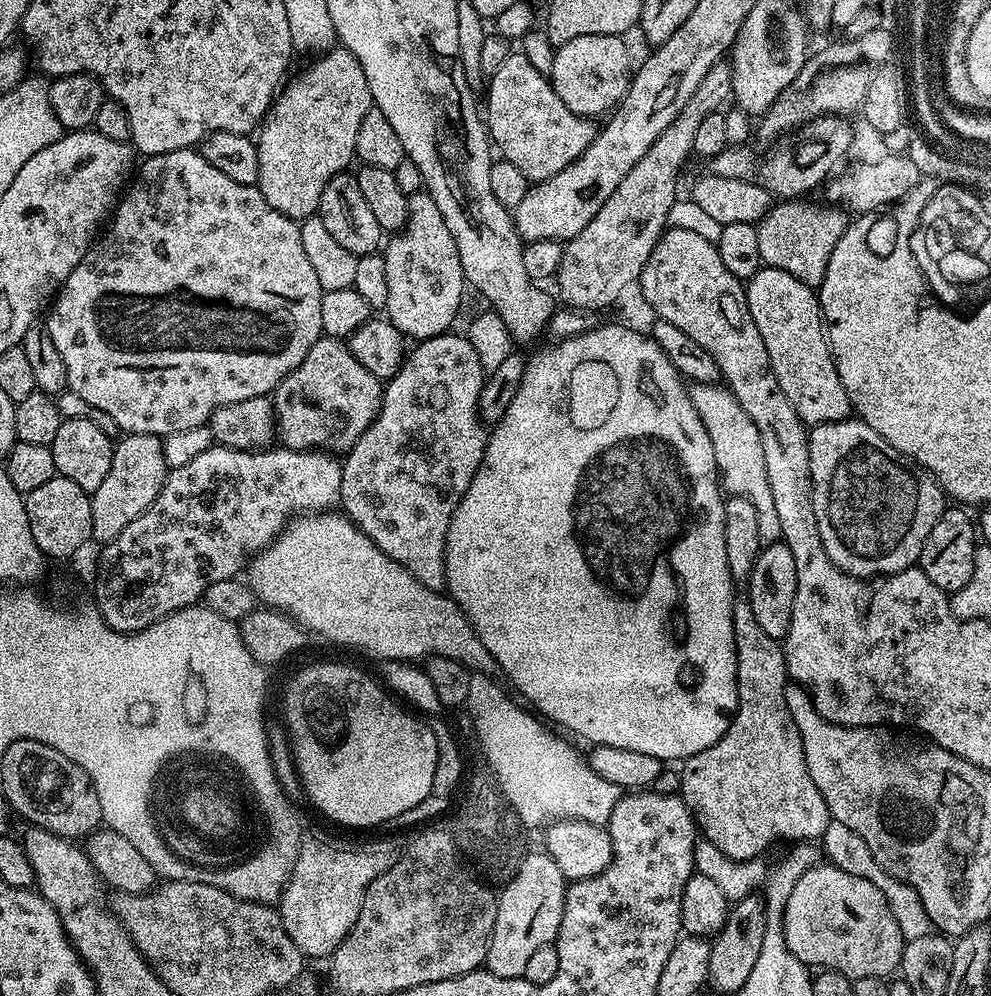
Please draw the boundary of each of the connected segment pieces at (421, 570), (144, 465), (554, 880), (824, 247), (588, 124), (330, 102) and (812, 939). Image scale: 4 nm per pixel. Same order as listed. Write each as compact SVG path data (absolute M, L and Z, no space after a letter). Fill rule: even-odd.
M449 330L443 336L419 341L415 345L416 349L413 352L411 349L407 353L404 365L398 370L398 374L394 374L391 380L383 385L380 412L374 418L371 426L362 434L362 438L358 438L355 446L349 448L343 457L344 469L342 470L342 486L339 498L343 511L372 539L374 546L378 546L378 550L382 550L387 556L394 558L394 562L398 562L406 570L410 570L410 574L414 574L414 578L421 580L427 588L437 590L445 587L444 547L446 546L446 533L450 526L450 518L456 507L460 505L460 498L466 494L466 490L482 462L490 435L489 429L487 427L484 429L484 424L480 421L480 411L482 412L480 395L486 379L484 367L478 358L478 350L468 341L467 335L455 336L454 333L455 331Z
M124 434L115 441L112 449L112 461L102 486L91 493L92 498L92 534L93 541L100 540L101 545L106 545L138 514L142 514L158 498L164 480L169 474L169 466L164 457L164 441L161 437L150 434Z
M543 851L525 855L522 866L518 866L518 874L510 878L508 884L499 889L496 905L498 914L494 918L494 934L490 938L487 971L498 974L498 978L519 980L526 970L526 962L541 946L553 943L561 935L562 916L564 914L564 894L566 881L562 870L558 870L558 862L551 860Z
M812 198L781 199L756 224L760 263L786 270L804 284L819 286L826 278L830 254L834 254L834 246L838 246L838 238L842 238L849 223L849 213L843 207L827 202L815 204Z
M509 51L506 62L502 62L502 66L498 66L496 73L487 81L487 96L486 127L491 143L495 151L503 159L514 162L514 166L518 166L518 170L522 170L522 174L526 174L530 182L554 178L554 174L566 170L566 166L570 166L570 162L577 160L594 142L598 131L597 121L574 114L574 110L570 110L570 106L566 106L566 102L558 98L551 79L534 70L534 66L530 66L530 58L526 58L523 51Z
M337 46L325 51L319 58L321 58L321 60L314 61L301 76L294 77L292 81L289 79L287 83L283 85L282 91L273 99L272 107L269 108L267 116L264 117L262 123L259 125L258 133L260 132L260 136L257 135L255 137L256 149L258 150L258 178L256 179L256 184L261 194L266 198L266 202L270 202L270 206L274 206L274 210L286 214L291 220L297 222L307 220L308 217L315 216L319 213L322 190L328 185L330 178L343 173L345 169L347 169L344 167L346 167L351 160L355 161L357 159L356 139L358 138L358 126L362 126L362 118L366 118L366 114L374 106L370 92L370 82L366 80L366 74L362 70L362 62L358 62L358 58L354 58L354 54L350 54L350 50L346 50L342 46Z
M821 862L794 885L790 890L790 898L784 911L784 937L786 946L794 958L816 970L840 972L852 980L878 976L888 978L899 969L900 959L906 943L902 930L898 930L898 922L894 922L894 914L886 902L886 894L874 886L874 882L866 882L866 878L858 878L854 874L846 874L838 866Z

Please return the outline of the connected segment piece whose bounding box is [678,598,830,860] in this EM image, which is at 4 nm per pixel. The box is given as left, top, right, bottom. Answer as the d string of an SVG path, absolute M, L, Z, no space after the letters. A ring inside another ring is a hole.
M746 598L737 599L733 603L732 621L734 622L734 646L736 647L736 711L732 713L732 721L728 723L726 734L722 734L722 738L718 742L714 742L714 746L683 761L682 767L679 769L680 790L678 795L684 801L684 805L692 811L692 819L696 821L697 829L702 833L703 839L718 846L718 850L722 850L722 854L726 854L734 860L754 860L763 857L765 855L763 852L771 844L778 843L779 840L819 841L823 837L830 817L826 798L822 798L818 786L814 786L814 778L810 778L810 770L806 770L804 743L798 734L798 726L794 726L794 718L790 718L790 706L786 706L786 686L790 683L790 677L784 657L783 643L770 638L770 634L766 634L766 630L762 630L762 626L758 626L758 618L754 618L754 610Z

